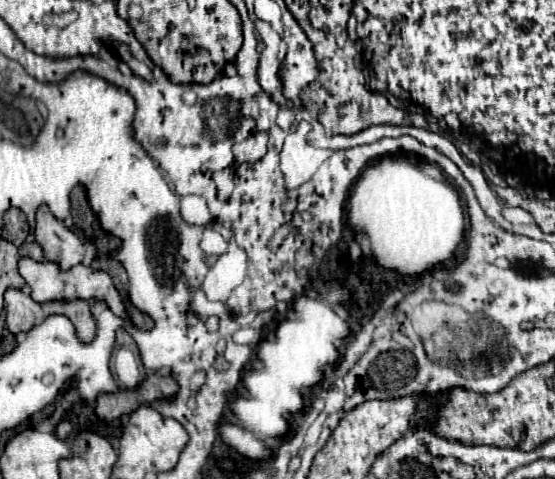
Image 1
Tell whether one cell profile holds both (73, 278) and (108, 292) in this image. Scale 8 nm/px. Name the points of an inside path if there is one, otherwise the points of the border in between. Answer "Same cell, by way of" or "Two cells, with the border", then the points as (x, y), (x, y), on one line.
Same cell, by way of (91, 283)

